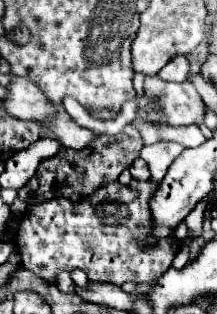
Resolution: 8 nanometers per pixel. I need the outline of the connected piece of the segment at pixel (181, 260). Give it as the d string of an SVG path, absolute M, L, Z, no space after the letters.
M188 236L184 239L184 241L183 241L184 246L183 246L182 250L177 254L177 256L175 257L175 259L172 262L172 266L178 270L182 269L188 262L189 245L190 245L192 239L193 239L192 236Z

